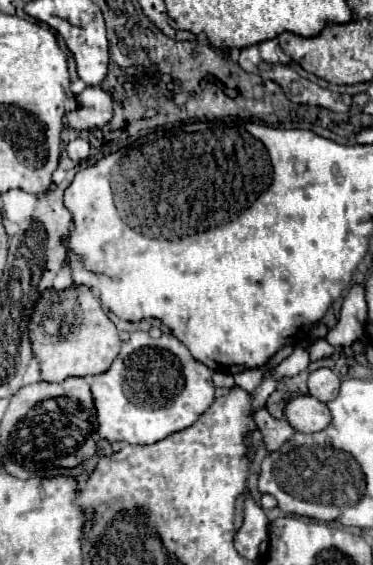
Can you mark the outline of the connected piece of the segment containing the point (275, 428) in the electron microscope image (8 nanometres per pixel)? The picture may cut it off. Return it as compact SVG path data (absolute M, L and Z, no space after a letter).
M265 407L257 409L255 423L257 423L257 427L259 427L261 435L263 435L267 451L277 451L295 433L295 429L289 425L287 419L275 419L275 417L271 417Z

